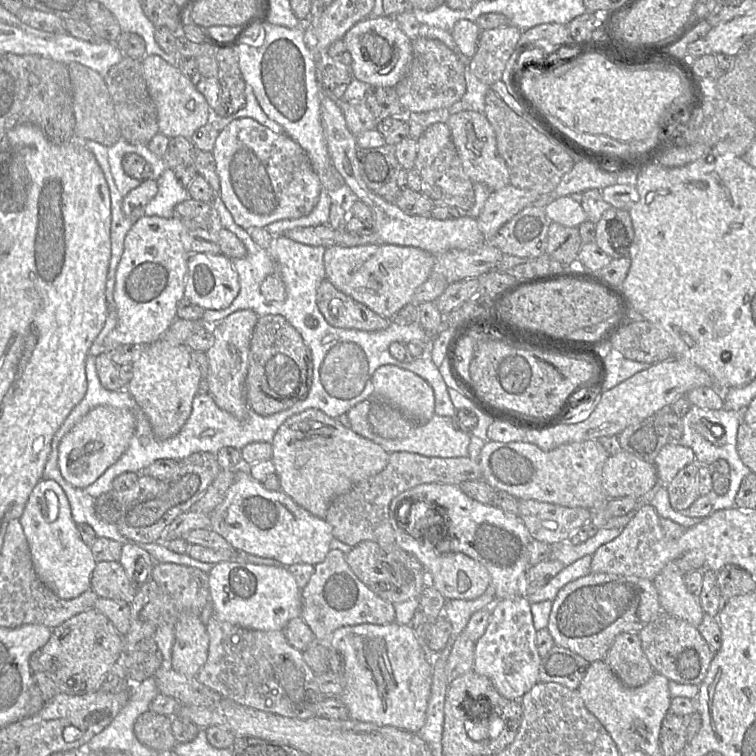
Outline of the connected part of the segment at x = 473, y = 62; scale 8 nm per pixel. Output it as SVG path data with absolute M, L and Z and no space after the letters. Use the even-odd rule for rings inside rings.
M515 26L481 30L477 50L469 60L471 72L488 86L501 80L521 33Z

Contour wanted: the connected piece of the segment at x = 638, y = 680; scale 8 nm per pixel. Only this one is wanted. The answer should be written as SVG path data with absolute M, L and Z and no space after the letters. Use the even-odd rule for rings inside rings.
M638 633L619 634L603 660L627 687L646 684L655 670L646 657Z

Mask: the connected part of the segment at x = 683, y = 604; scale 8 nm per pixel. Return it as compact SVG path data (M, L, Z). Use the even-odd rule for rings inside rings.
M671 561L653 582L662 610L698 628L703 620L704 611L700 605L699 596L688 591L684 577L677 561Z

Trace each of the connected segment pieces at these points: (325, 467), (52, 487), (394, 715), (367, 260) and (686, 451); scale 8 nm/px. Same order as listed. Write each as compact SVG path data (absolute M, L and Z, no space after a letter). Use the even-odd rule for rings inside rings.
M307 409L288 418L278 428L271 446L272 462L281 491L322 519L326 519L335 498L384 470L390 454L318 409Z
M42 479L37 483L19 520L28 542L35 572L46 587L65 600L76 598L91 588L92 573L97 562L91 547L81 539L77 524L72 518L69 500L56 481Z
M364 623L336 629L329 642L330 648L344 656L344 689L339 695L353 720L371 722L379 726L393 726L400 730L418 733L425 724L426 711L433 679L433 665L420 645L411 625Z
M333 246L324 252L326 279L337 290L386 319L391 319L402 307L412 303L415 290L431 276L433 265L432 254L408 246Z
M678 443L664 445L655 458L658 481L668 485L677 473L689 464L696 463L693 450Z

